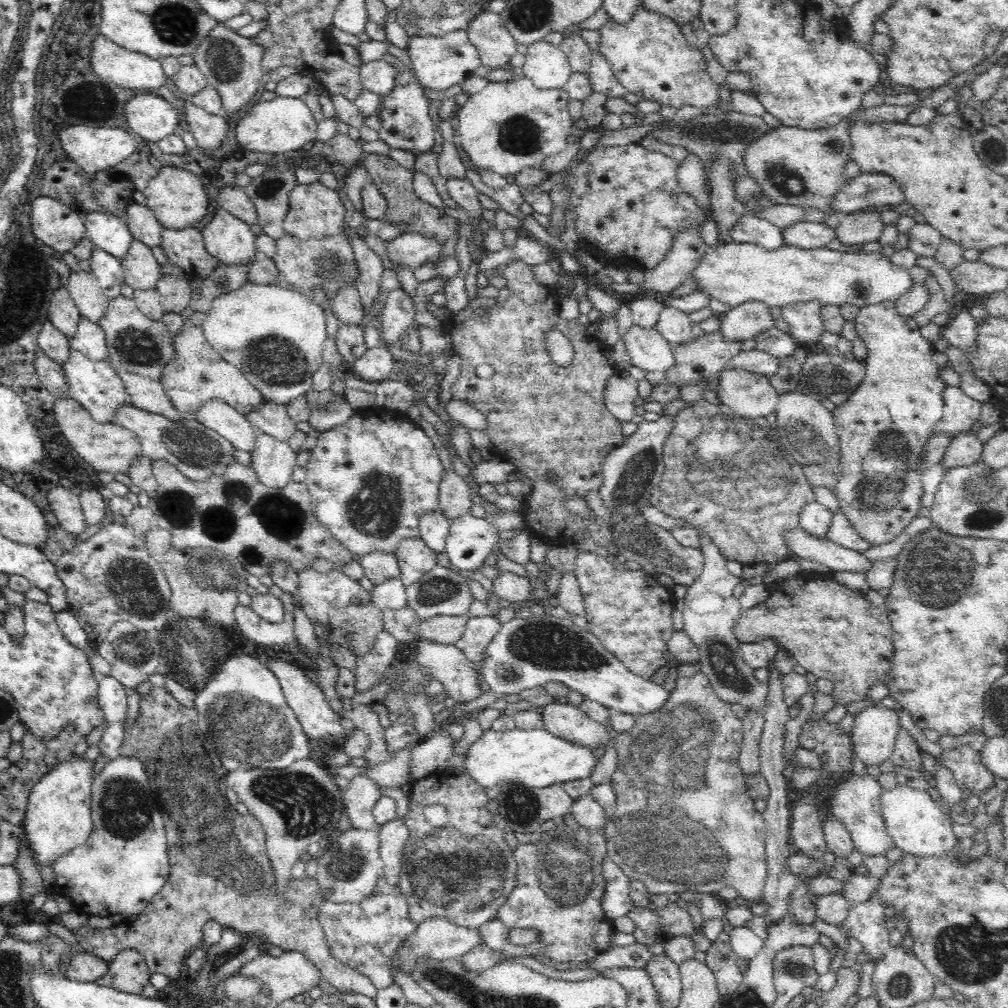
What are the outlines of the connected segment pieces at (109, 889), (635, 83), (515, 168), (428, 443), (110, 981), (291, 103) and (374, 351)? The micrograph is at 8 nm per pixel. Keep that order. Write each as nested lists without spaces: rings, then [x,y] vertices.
[[[121,755],[111,760],[94,777],[91,786],[92,832],[84,844],[62,854],[53,865],[55,887],[62,889],[63,894],[72,899],[72,905],[79,913],[108,918],[138,915],[162,890],[162,885],[166,884],[170,876],[166,826],[148,780],[144,763],[129,755]]]
[[[640,4],[636,12],[632,14],[632,20],[628,24],[619,24],[608,20],[607,24],[599,29],[600,51],[605,60],[612,65],[612,71],[620,84],[636,94],[640,100],[656,101],[664,106],[674,106],[679,109],[681,106],[690,105],[698,107],[714,106],[719,102],[719,86],[712,81],[706,71],[708,62],[702,55],[702,50],[692,48],[687,42],[685,31],[680,30],[681,26],[676,24],[671,18],[650,12]]]
[[[526,77],[491,82],[459,107],[458,133],[464,152],[479,170],[516,176],[526,168],[540,168],[548,156],[566,150],[574,119],[568,110],[569,94],[563,88],[536,88]]]
[[[380,412],[380,416],[356,414],[345,424],[320,434],[305,470],[316,520],[358,557],[376,551],[396,554],[403,541],[420,538],[418,522],[422,514],[439,511],[438,490],[445,470],[438,450],[422,428],[397,412]]]
[[[122,950],[108,966],[107,973],[96,981],[98,985],[140,995],[143,987],[150,984],[151,972],[146,959],[136,950]]]
[[[277,96],[269,101],[263,100],[241,118],[235,128],[235,138],[246,150],[290,154],[291,151],[302,149],[308,142],[315,142],[317,128],[312,109],[302,98]]]
[[[378,345],[368,348],[366,354],[362,358],[358,358],[348,369],[351,374],[359,376],[364,381],[378,384],[396,376],[394,364],[396,364],[396,360],[392,357],[390,350]]]

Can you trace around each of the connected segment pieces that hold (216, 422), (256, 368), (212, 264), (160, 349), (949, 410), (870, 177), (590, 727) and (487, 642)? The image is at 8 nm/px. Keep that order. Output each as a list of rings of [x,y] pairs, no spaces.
[[[209,401],[193,416],[194,420],[214,430],[226,441],[230,441],[234,448],[252,453],[256,442],[256,429],[245,418],[223,401]]]
[[[246,282],[234,292],[216,297],[203,322],[212,348],[237,366],[248,381],[275,404],[288,405],[311,390],[314,372],[323,364],[327,322],[324,309],[312,297],[284,284]]]
[[[187,227],[173,230],[164,229],[161,238],[161,248],[166,252],[168,260],[192,274],[194,278],[205,279],[219,264],[219,260],[212,256],[204,246],[203,234],[197,228]]]
[[[120,295],[109,300],[106,316],[98,323],[104,329],[110,362],[117,372],[134,372],[160,381],[164,366],[174,358],[174,336],[162,320],[148,318],[134,299]]]
[[[946,387],[942,392],[944,399],[944,416],[936,426],[936,435],[950,435],[956,437],[958,434],[970,432],[977,428],[980,413],[984,402],[972,400],[959,387]]]
[[[861,172],[849,180],[830,205],[843,215],[866,207],[902,204],[904,199],[899,182],[892,176],[886,173]]]
[[[552,702],[543,707],[543,728],[584,748],[605,748],[610,742],[608,727],[592,720],[580,707]]]
[[[495,616],[470,617],[465,626],[462,638],[456,642],[456,646],[462,650],[472,663],[476,665],[479,674],[478,685],[482,687],[482,692],[489,689],[486,681],[480,675],[482,662],[485,659],[483,652],[486,647],[493,645],[493,638],[500,628],[501,622]]]

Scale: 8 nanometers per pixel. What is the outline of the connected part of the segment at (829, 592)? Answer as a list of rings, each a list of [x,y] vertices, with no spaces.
[[[802,572],[796,578],[774,581],[768,585],[768,590],[764,602],[742,609],[738,624],[734,626],[734,635],[738,641],[761,643],[767,638],[774,639],[808,673],[818,679],[832,681],[835,703],[847,705],[864,700],[875,684],[886,681],[893,666],[894,639],[891,620],[884,607],[876,607],[866,598],[866,594],[840,585],[834,581],[834,576],[827,573]]]

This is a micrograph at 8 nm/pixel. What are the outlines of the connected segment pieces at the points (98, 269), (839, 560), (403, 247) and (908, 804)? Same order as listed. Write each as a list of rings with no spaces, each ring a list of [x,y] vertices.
[[[96,248],[90,256],[92,274],[95,274],[98,284],[103,288],[122,286],[125,270],[121,259],[108,254],[105,250]]]
[[[798,528],[785,535],[790,552],[804,559],[812,559],[826,565],[833,572],[866,573],[872,568],[873,562],[863,553],[840,546],[828,539],[810,537],[810,534]]]
[[[408,232],[400,234],[398,238],[394,238],[392,241],[388,241],[386,244],[386,252],[389,257],[389,260],[392,262],[392,268],[402,266],[402,263],[405,266],[409,266],[413,270],[415,268],[420,268],[424,263],[428,263],[428,260],[432,260],[432,258],[436,258],[438,254],[440,254],[440,250],[444,248],[444,243],[440,243],[438,239],[434,239],[434,237],[426,237],[426,235],[422,235],[418,232]]]
[[[899,784],[894,790],[882,790],[881,805],[888,835],[895,846],[905,853],[914,856],[946,856],[956,848],[958,839],[952,831],[953,820],[942,812],[930,793]]]

